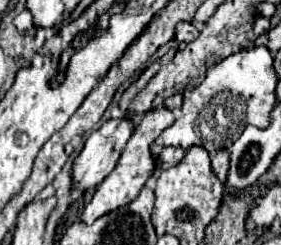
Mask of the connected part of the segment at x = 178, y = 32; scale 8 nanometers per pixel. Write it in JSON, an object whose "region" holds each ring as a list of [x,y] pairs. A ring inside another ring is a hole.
{"region":[[[179,22],[175,29],[175,39],[180,42],[190,43],[199,36],[199,31],[188,22]]]}

